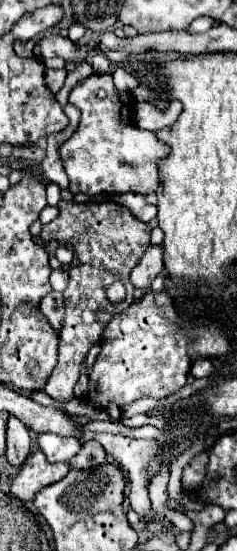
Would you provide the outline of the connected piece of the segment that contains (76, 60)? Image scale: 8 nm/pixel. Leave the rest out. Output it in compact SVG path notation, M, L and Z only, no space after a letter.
M51 34L45 36L35 50L35 56L39 58L63 58L67 62L73 62L75 66L79 66L83 60L87 60L89 50L85 46L77 46L75 42L71 42L69 38L63 38L59 34Z

